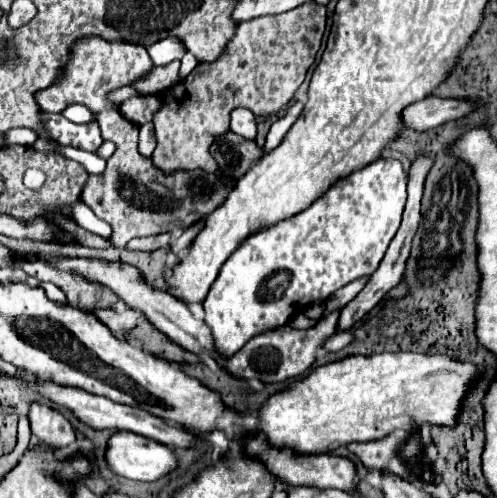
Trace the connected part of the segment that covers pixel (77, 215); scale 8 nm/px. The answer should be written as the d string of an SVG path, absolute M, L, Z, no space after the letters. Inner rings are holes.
M76 202L76 204L72 206L72 218L74 218L84 230L88 230L88 232L92 232L92 234L98 234L98 236L104 236L104 238L112 236L112 226L106 224L104 220L100 220L100 218L96 218L96 214L94 214L88 206L84 206L82 202Z

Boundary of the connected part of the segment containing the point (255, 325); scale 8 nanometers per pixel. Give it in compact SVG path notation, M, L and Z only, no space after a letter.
M380 158L334 184L324 196L320 196L320 200L316 200L316 204L292 216L292 220L284 220L282 224L276 224L276 228L268 228L268 232L258 232L258 236L244 240L244 244L224 262L220 276L204 302L204 320L212 328L216 350L224 356L232 356L252 336L288 324L292 316L300 314L308 304L326 300L332 292L360 276L374 274L390 240L398 232L404 204L406 172L402 164L394 158Z

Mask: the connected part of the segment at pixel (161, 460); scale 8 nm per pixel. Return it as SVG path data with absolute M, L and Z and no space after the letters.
M124 430L110 436L106 458L108 458L108 466L114 474L132 478L132 480L142 480L142 482L156 482L178 468L178 456L174 454L172 448L168 448L156 440L150 440L146 436L140 436L134 432L124 432Z

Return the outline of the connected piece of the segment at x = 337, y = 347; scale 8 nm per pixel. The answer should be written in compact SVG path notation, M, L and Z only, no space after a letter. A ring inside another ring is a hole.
M336 332L336 334L324 344L324 348L326 348L328 352L340 352L342 348L350 346L352 340L354 340L354 334L352 334L352 332Z

